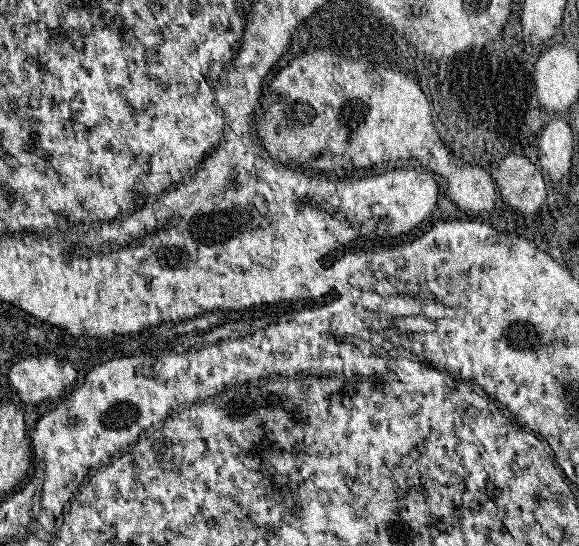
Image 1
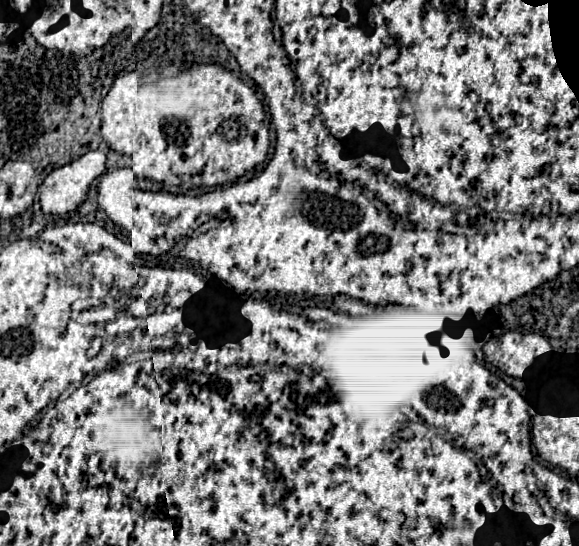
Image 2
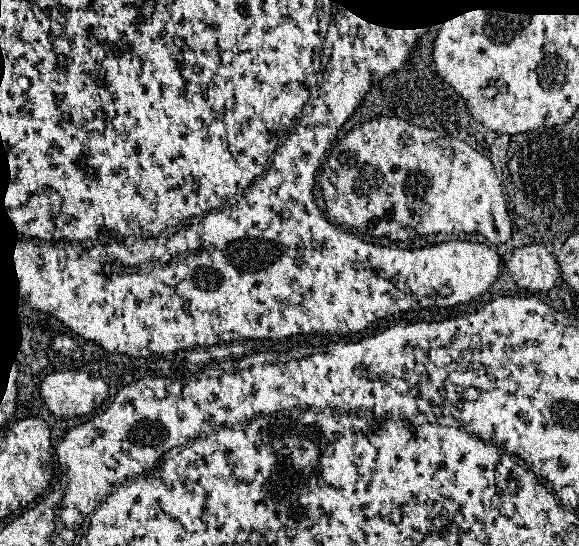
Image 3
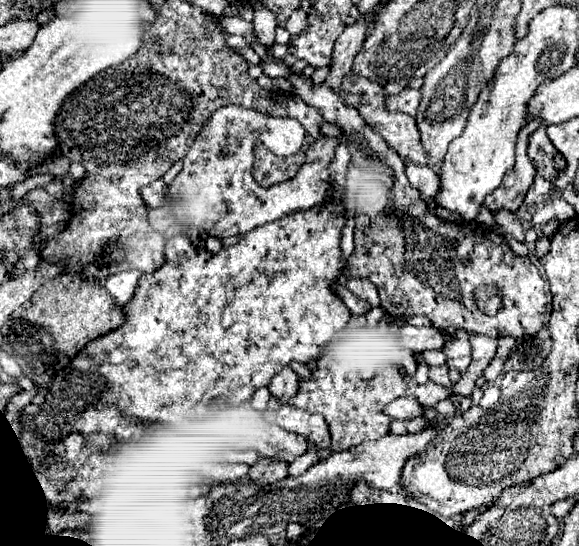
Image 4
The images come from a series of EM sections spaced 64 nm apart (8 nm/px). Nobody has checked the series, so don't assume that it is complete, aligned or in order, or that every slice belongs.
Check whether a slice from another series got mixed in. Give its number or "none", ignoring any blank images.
4

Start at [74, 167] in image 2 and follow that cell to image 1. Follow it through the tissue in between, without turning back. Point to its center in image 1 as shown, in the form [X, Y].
[321, 107]

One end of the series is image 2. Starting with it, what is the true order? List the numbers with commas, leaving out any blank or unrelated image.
2, 1, 3

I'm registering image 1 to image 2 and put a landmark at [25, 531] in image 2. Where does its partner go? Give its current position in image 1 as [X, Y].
[524, 525]

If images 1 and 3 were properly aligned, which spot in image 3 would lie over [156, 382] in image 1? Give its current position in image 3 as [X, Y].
[186, 403]

